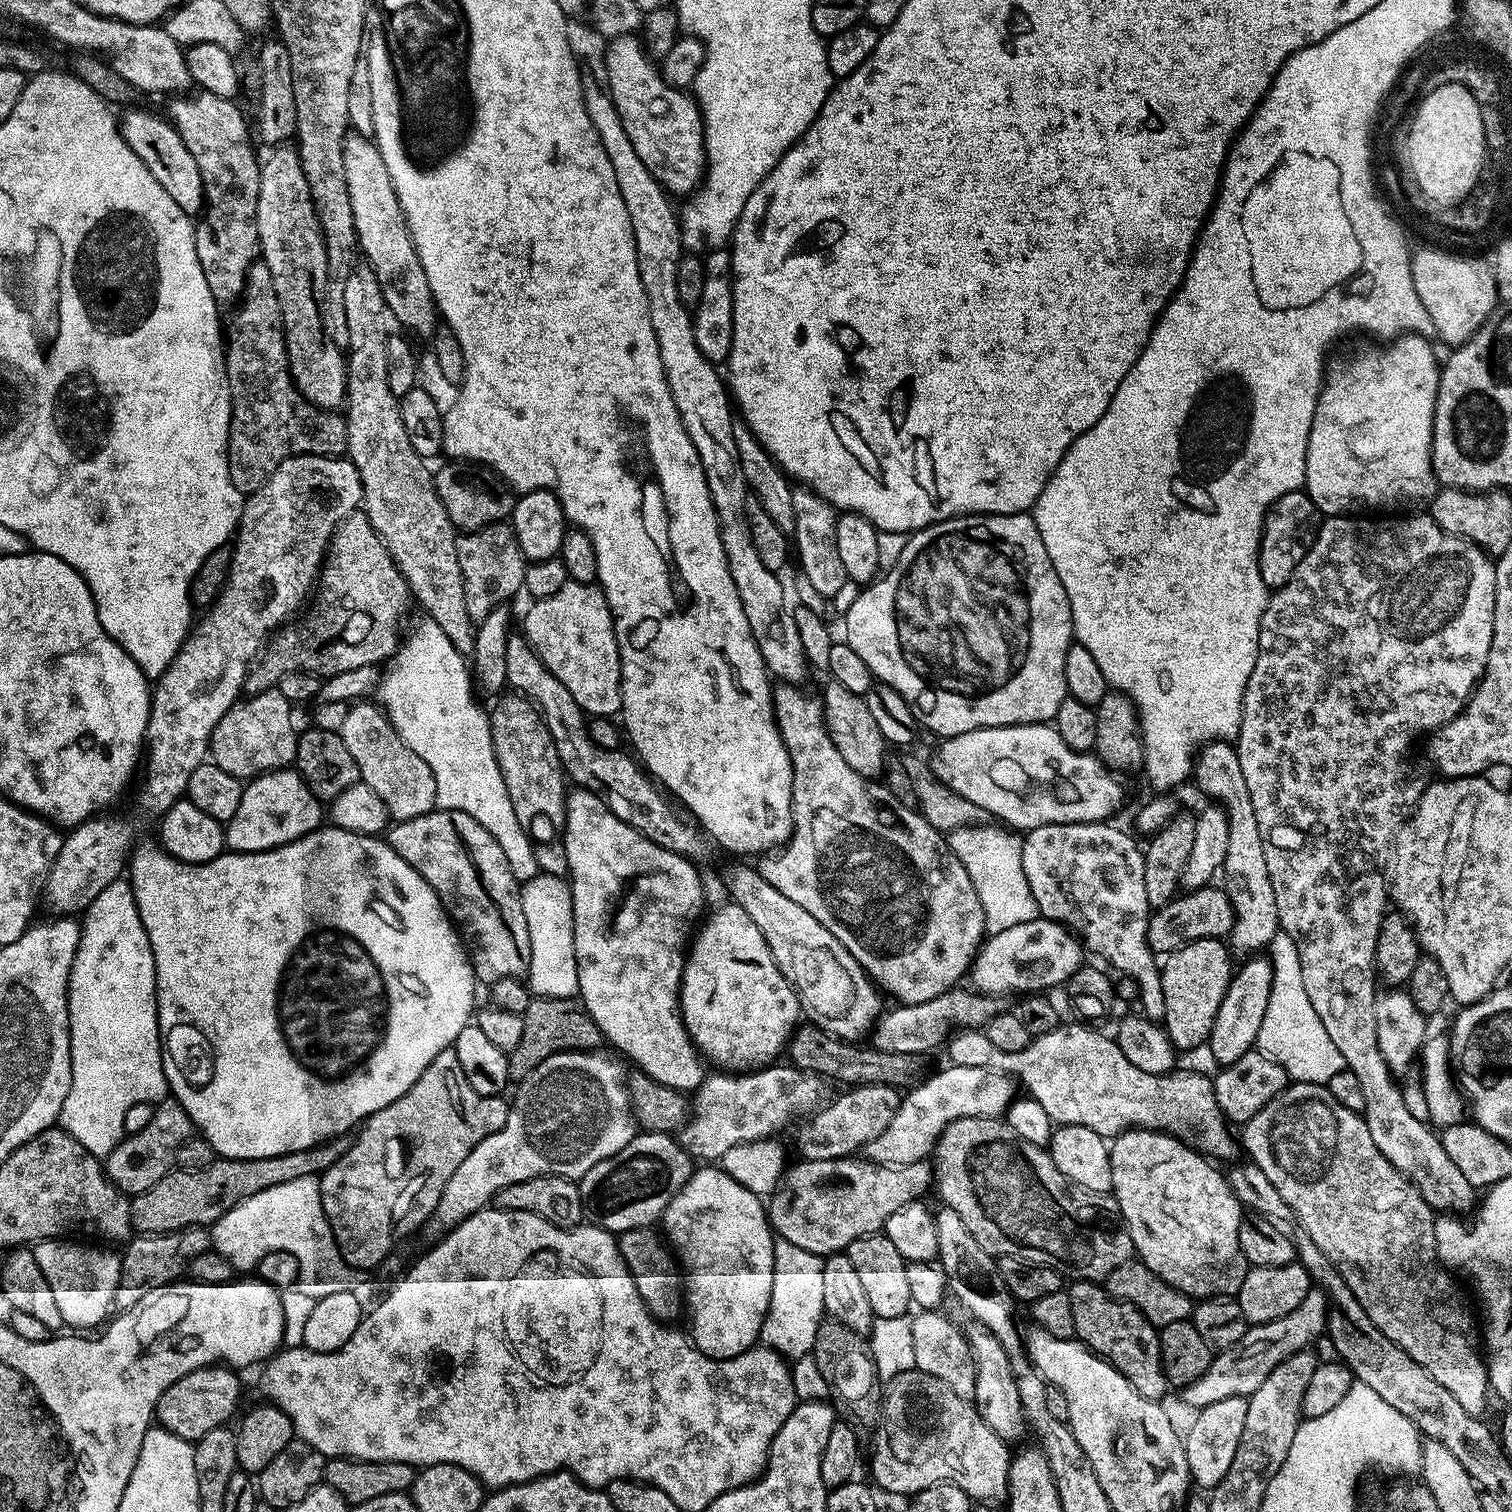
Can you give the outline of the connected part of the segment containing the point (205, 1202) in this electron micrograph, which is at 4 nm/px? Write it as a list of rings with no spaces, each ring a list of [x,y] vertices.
[[[334,1138],[306,1150],[294,1150],[261,1160],[217,1158],[210,1167],[202,1170],[202,1174],[173,1170],[150,1186],[150,1190],[137,1192],[131,1197],[133,1229],[140,1234],[155,1234],[210,1226],[238,1201],[250,1198],[270,1186],[282,1186],[282,1182],[294,1182],[294,1178],[319,1177],[342,1156],[347,1145],[345,1139]]]

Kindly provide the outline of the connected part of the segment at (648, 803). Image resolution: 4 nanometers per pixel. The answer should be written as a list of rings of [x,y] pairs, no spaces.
[[[509,635],[506,642],[506,678],[509,689],[528,697],[536,705],[550,730],[550,738],[554,738],[554,750],[558,750],[564,775],[573,785],[603,796],[610,810],[614,810],[622,822],[634,826],[634,830],[650,838],[650,842],[688,860],[700,862],[707,854],[709,844],[700,825],[687,819],[684,821],[672,809],[673,801],[657,787],[653,777],[631,755],[628,757],[620,748],[606,750],[592,741],[585,712],[580,709],[578,702],[574,702],[570,690],[566,690],[566,686],[562,686],[562,682],[548,672],[548,667],[540,661],[523,635]]]

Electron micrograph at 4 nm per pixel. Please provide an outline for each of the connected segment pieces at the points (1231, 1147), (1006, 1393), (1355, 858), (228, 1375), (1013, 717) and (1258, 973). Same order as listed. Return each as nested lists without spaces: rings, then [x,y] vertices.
[[[1065,1023],[1032,1038],[1029,1045],[1017,1053],[998,1050],[984,1030],[965,1028],[947,1041],[948,1060],[953,1065],[1002,1072],[1019,1081],[1022,1088],[1024,1083],[1024,1092],[1035,1099],[1057,1125],[1086,1126],[1105,1138],[1115,1138],[1129,1128],[1150,1128],[1177,1138],[1188,1138],[1193,1128],[1201,1153],[1217,1161],[1235,1158],[1238,1140],[1232,1137],[1233,1129],[1220,1112],[1209,1077],[1181,1070],[1162,1076],[1146,1074],[1146,1070],[1138,1070],[1138,1066],[1128,1061],[1111,1035],[1103,1036],[1087,1023],[1075,1023]]]
[[[975,1322],[969,1323],[969,1328],[966,1328],[966,1335],[968,1338],[968,1349],[972,1355],[972,1361],[974,1362],[974,1394],[972,1395],[972,1400],[976,1406],[977,1414],[982,1418],[982,1422],[986,1422],[986,1426],[990,1426],[990,1430],[994,1430],[994,1434],[998,1434],[998,1438],[1002,1438],[1005,1442],[1013,1442],[1020,1436],[1020,1431],[1026,1428],[1026,1419],[1024,1416],[1024,1411],[1022,1410],[1022,1402],[1020,1401],[1020,1395],[1018,1394],[1018,1386],[1014,1382],[1014,1374],[1012,1373],[1012,1367],[1010,1366],[1010,1358],[1006,1354],[1006,1350],[1002,1350],[1002,1342],[998,1342],[998,1338],[994,1338],[994,1334],[990,1334],[990,1330],[986,1326],[977,1324]]]
[[[1345,514],[1327,517],[1320,525],[1314,546],[1310,546],[1306,558],[1298,562],[1298,570],[1294,570],[1290,582],[1269,595],[1258,634],[1260,652],[1256,655],[1254,670],[1246,682],[1240,733],[1234,741],[1238,762],[1242,766],[1242,778],[1246,778],[1246,790],[1250,790],[1250,802],[1254,802],[1258,834],[1262,834],[1266,870],[1270,870],[1270,886],[1274,886],[1274,906],[1278,906],[1282,931],[1290,934],[1298,946],[1298,958],[1302,962],[1302,983],[1314,1006],[1314,1014],[1322,1018],[1326,1034],[1330,1034],[1334,1046],[1338,1046],[1338,1054],[1342,1054],[1345,1069],[1352,1072],[1362,1086],[1362,1095],[1366,1098],[1362,1115],[1366,1126],[1370,1126],[1374,1146],[1386,1154],[1388,1161],[1414,1185],[1425,1202],[1440,1214],[1471,1213],[1478,1204],[1478,1189],[1454,1166],[1453,1159],[1443,1149],[1439,1135],[1427,1123],[1418,1121],[1409,1113],[1403,1101],[1401,1085],[1397,1077],[1392,1075],[1390,1066],[1386,1066],[1382,1050],[1378,1050],[1378,1022],[1374,1018],[1378,995],[1376,947],[1382,918],[1390,904],[1390,884],[1386,876],[1384,880],[1384,867],[1387,864],[1389,867],[1390,849],[1402,825],[1416,811],[1422,791],[1422,784],[1408,780],[1408,751],[1412,748],[1412,740],[1435,732],[1454,719],[1468,704],[1488,665],[1494,638],[1495,605],[1496,566],[1493,557],[1479,544],[1442,530],[1432,521],[1431,515],[1388,514],[1383,518],[1369,518],[1364,514]]]
[[[217,1362],[178,1378],[156,1404],[155,1423],[170,1430],[170,1434],[193,1442],[200,1440],[202,1434],[210,1434],[210,1430],[225,1427],[228,1419],[237,1415],[236,1407],[240,1404],[240,1380],[236,1376],[239,1375],[233,1369]]]
[[[1031,515],[953,516],[951,520],[943,520],[928,528],[921,528],[905,540],[908,541],[905,542],[904,549],[897,554],[892,569],[889,572],[887,569],[863,590],[857,591],[854,602],[842,616],[843,639],[853,648],[854,653],[862,658],[873,677],[879,683],[896,690],[913,712],[917,725],[921,729],[929,728],[936,738],[966,734],[975,728],[997,728],[1007,724],[1046,724],[1055,721],[1059,706],[1068,696],[1066,654],[1068,647],[1074,643],[1072,611],[1066,598],[1066,590],[1058,578],[1058,570],[1054,570],[1054,562],[1050,562],[1050,554],[1046,554],[1046,546],[1042,546],[1042,534],[1038,534],[1038,526]]]
[[[1256,954],[1245,960],[1248,961],[1241,968],[1239,965],[1233,971],[1232,981],[1226,990],[1226,998],[1222,998],[1222,1006],[1218,1006],[1214,1026],[1208,1035],[1207,1051],[1212,1051],[1213,1058],[1220,1066],[1238,1062],[1242,1054],[1255,1049],[1258,1029],[1262,1027],[1262,1018],[1266,1018],[1266,1005],[1270,1002],[1271,959],[1267,955]]]

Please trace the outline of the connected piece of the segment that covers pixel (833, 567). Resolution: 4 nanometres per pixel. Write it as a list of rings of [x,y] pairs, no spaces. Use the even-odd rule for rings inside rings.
[[[796,486],[792,490],[794,500],[794,556],[800,559],[800,568],[808,584],[820,596],[834,598],[842,586],[849,583],[842,558],[838,554],[838,542],[834,538],[837,509],[823,500],[817,492],[807,486]]]

